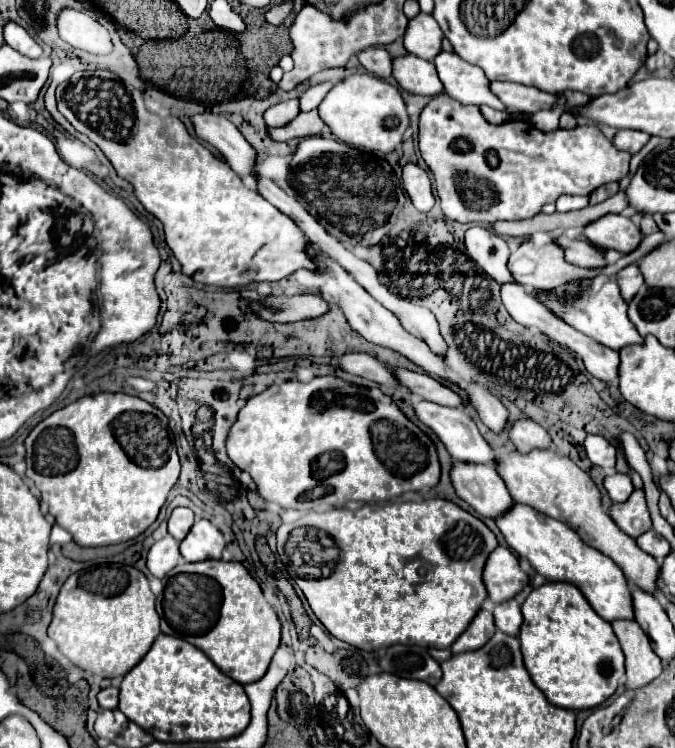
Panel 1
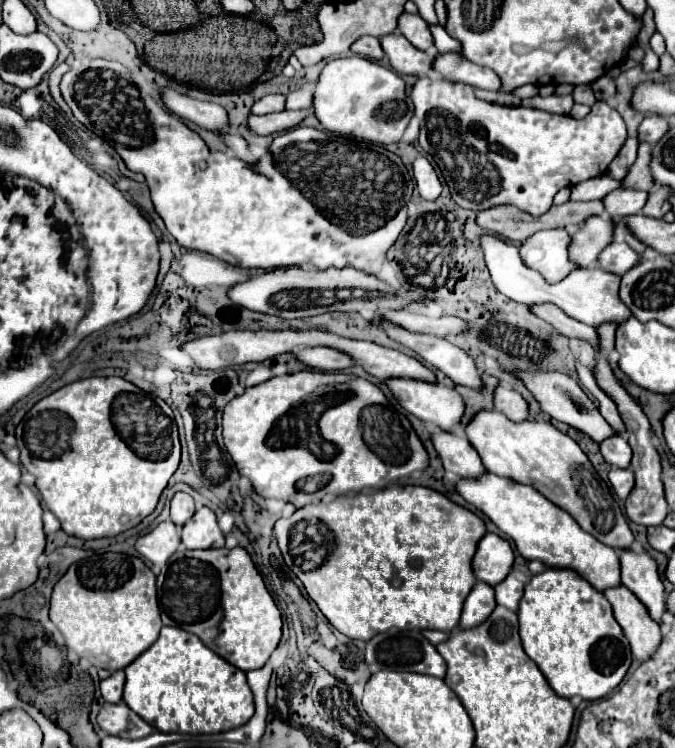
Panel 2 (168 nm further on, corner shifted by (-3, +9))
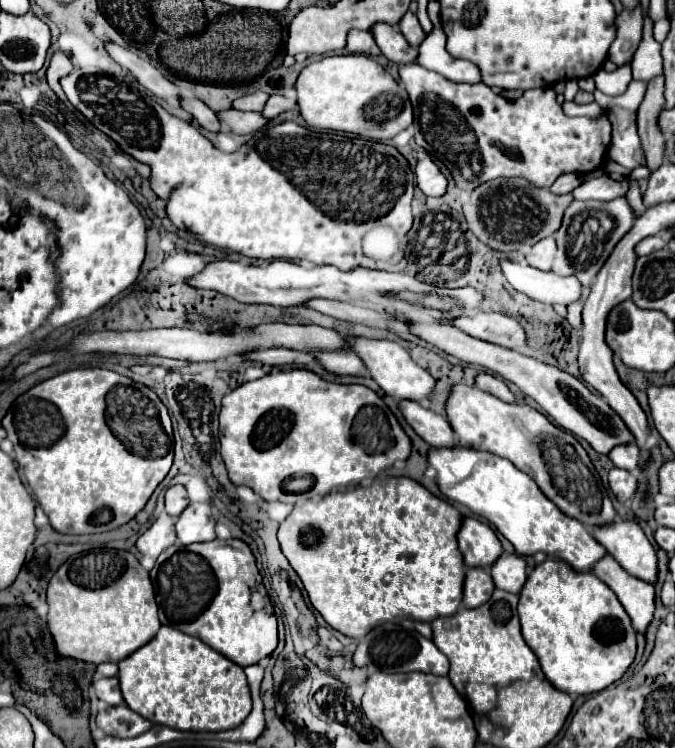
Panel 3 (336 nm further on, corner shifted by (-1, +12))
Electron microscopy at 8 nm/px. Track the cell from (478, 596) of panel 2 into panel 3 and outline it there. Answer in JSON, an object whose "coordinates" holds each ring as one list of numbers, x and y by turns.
{"coordinates":[[467,568,463,586,463,604,467,608,477,608,491,598,495,590,491,574,485,568]]}

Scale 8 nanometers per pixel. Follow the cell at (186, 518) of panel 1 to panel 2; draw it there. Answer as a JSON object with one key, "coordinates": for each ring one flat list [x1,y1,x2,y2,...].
{"coordinates":[[175,493,175,497,171,499,171,521,177,527,183,527,195,513,195,505,193,505,193,497,187,493]]}

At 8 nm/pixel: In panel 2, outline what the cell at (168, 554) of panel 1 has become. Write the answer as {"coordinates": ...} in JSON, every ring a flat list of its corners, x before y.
{"coordinates":[[163,521,151,533,139,537,135,549,151,563,165,563,181,545,181,530,171,521]]}

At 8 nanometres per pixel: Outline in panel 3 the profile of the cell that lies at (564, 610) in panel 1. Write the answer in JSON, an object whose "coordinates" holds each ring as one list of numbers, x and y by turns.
{"coordinates":[[549,558,533,568,519,592,519,618,523,638,539,658,543,674,555,688,567,694,599,692,619,680,635,660,637,632,615,592,611,592,611,588,607,588,593,572,575,572,567,562]]}

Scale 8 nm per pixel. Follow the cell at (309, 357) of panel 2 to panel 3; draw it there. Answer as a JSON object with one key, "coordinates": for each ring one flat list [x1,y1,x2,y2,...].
{"coordinates":[[265,348,265,350,251,350,241,356,243,360,249,362,261,362,267,366,279,366,279,364,295,364,295,366,305,366,315,362,315,358,309,352,299,352,299,350,289,350,289,348]]}

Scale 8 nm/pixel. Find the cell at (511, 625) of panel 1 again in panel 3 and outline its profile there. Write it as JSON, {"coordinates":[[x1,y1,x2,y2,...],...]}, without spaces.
{"coordinates":[[501,554,499,560,495,560,495,564,491,564,489,568,493,582,497,588,507,590,517,594,521,590,521,586,525,584,525,560,521,556,515,554]]}

